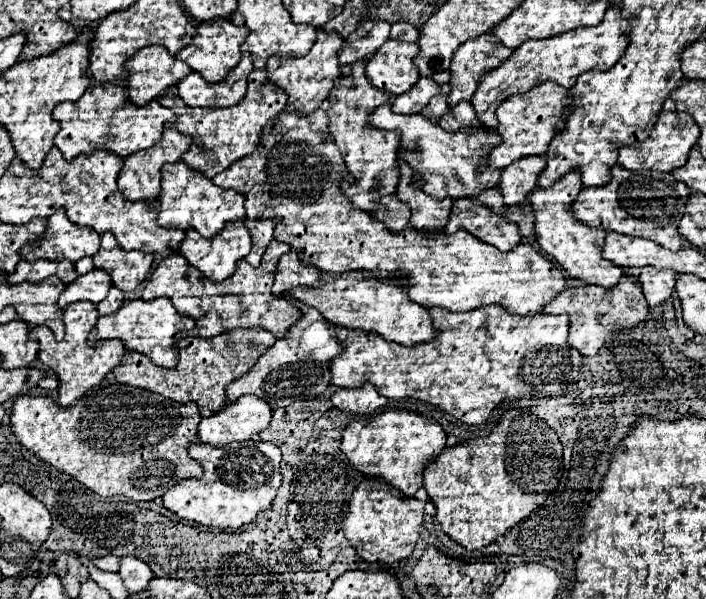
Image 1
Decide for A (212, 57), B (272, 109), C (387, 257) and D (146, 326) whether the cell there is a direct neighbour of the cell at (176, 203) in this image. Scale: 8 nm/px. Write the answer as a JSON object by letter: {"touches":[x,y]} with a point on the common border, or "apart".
{"A":"apart","B":{"touches":[196,169]},"C":{"touches":[233,190]},"D":"apart"}

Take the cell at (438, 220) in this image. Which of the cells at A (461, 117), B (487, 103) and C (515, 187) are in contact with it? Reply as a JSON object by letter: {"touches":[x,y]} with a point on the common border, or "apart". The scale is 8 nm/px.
{"A":"apart","B":"apart","C":"apart"}

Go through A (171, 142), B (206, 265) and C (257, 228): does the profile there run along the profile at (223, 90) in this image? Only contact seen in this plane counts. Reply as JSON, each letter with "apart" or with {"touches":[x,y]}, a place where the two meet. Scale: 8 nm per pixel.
{"A":"apart","B":"apart","C":"apart"}

